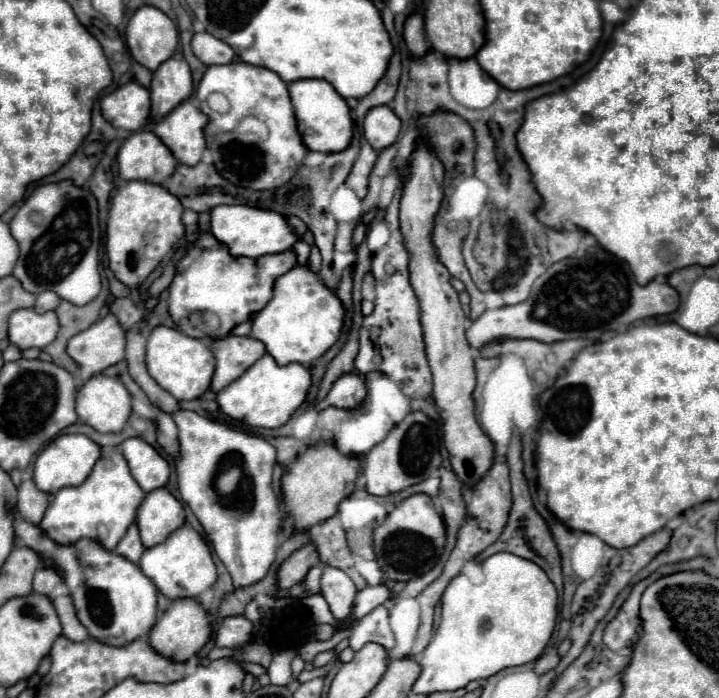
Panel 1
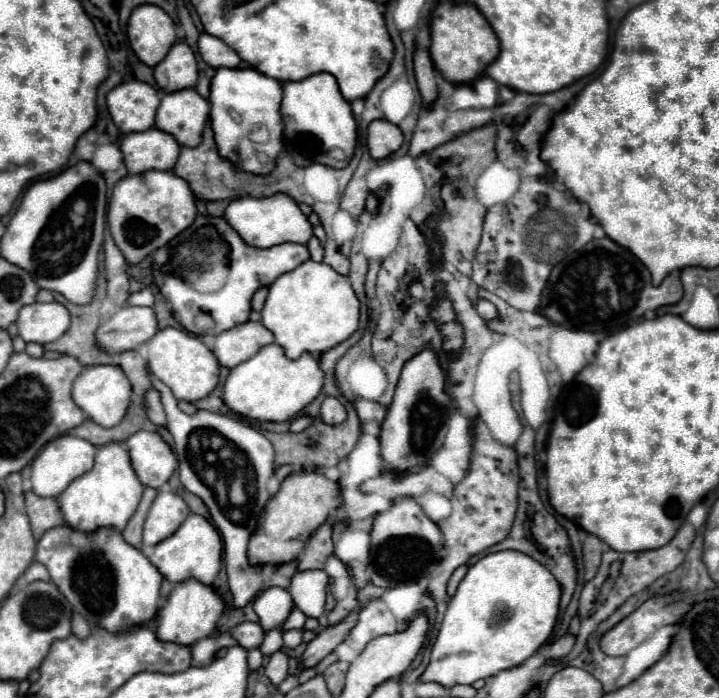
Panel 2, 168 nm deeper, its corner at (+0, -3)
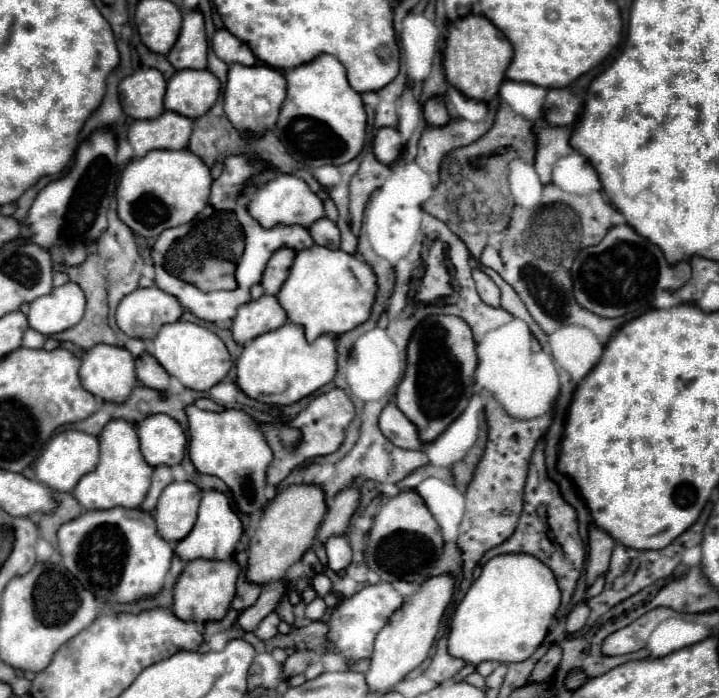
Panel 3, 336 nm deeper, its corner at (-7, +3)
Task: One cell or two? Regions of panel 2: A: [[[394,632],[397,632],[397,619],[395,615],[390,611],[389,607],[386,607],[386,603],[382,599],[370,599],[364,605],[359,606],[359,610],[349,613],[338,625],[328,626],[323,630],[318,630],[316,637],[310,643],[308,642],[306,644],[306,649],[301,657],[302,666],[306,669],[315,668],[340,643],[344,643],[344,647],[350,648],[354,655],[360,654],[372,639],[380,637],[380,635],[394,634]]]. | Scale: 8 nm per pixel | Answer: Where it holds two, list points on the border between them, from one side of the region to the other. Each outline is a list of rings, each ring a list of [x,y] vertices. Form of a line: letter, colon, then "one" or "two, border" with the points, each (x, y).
A: two, border (357, 610), (356, 621), (348, 630), (343, 642)

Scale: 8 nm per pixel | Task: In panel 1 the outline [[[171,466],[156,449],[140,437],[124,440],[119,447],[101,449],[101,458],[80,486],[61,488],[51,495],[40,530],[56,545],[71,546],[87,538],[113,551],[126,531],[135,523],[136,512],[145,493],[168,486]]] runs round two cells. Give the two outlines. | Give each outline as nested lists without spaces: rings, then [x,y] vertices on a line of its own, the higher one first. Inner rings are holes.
[[[140,437],[128,438],[122,444],[119,444],[119,450],[124,455],[134,480],[136,480],[137,485],[140,486],[144,493],[151,493],[152,490],[168,486],[169,483],[166,483],[168,482],[168,477],[172,478],[171,466],[148,442]]]
[[[119,447],[101,449],[101,458],[80,486],[61,488],[51,495],[48,509],[40,522],[40,530],[56,545],[71,546],[87,538],[113,551],[126,531],[135,523],[136,512],[145,493],[130,473]]]

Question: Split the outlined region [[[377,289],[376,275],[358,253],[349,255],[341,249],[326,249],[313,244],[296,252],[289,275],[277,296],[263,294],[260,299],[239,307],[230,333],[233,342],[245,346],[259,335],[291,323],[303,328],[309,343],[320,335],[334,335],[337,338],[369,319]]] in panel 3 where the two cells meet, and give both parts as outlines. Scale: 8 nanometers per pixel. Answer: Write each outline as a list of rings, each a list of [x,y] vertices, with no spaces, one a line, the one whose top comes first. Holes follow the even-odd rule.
[[[313,244],[310,248],[296,252],[289,275],[283,282],[276,298],[286,312],[288,323],[303,328],[306,340],[313,343],[320,335],[334,335],[337,338],[365,323],[369,319],[372,305],[376,300],[377,289],[376,275],[373,274],[371,267],[362,261],[358,253],[349,255],[341,249],[326,249]]]
[[[264,295],[239,307],[230,333],[233,342],[245,346],[253,339],[275,331],[288,323],[286,312],[281,308],[276,296]]]

